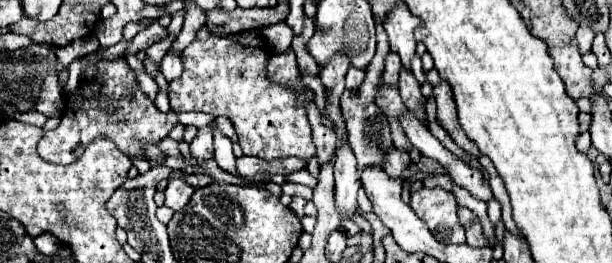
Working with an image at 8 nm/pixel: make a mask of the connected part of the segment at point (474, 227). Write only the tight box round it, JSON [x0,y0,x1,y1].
[466,220,488,246]

